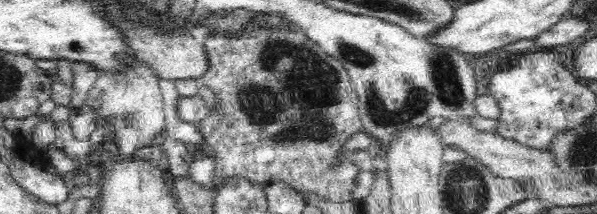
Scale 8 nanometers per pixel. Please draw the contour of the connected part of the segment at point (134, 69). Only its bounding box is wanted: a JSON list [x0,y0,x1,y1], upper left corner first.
[87,57,165,148]

